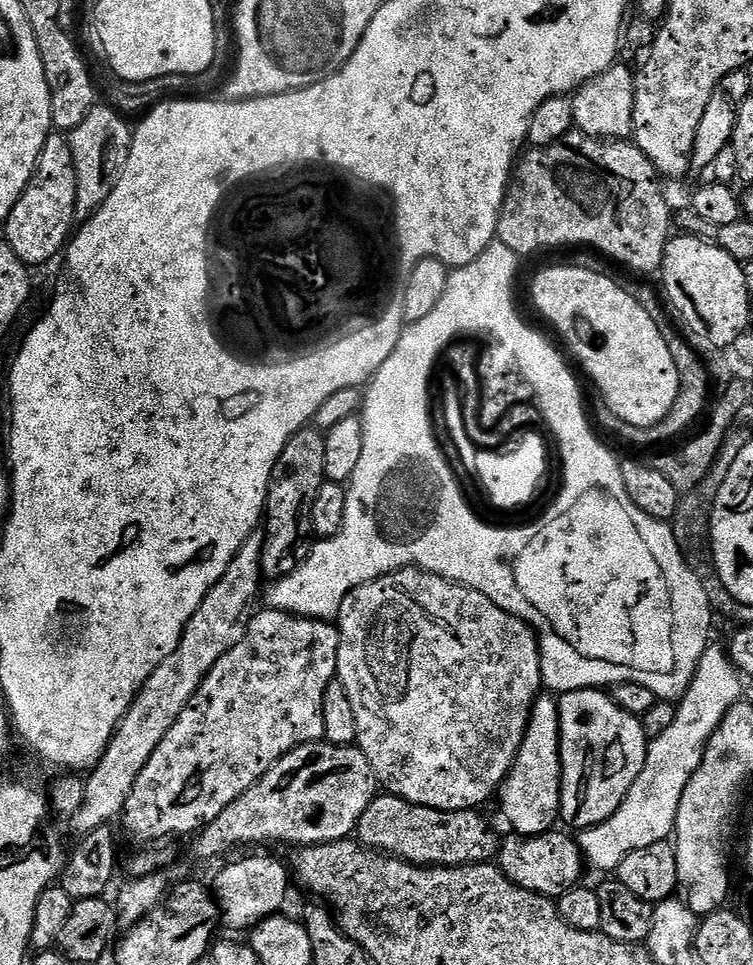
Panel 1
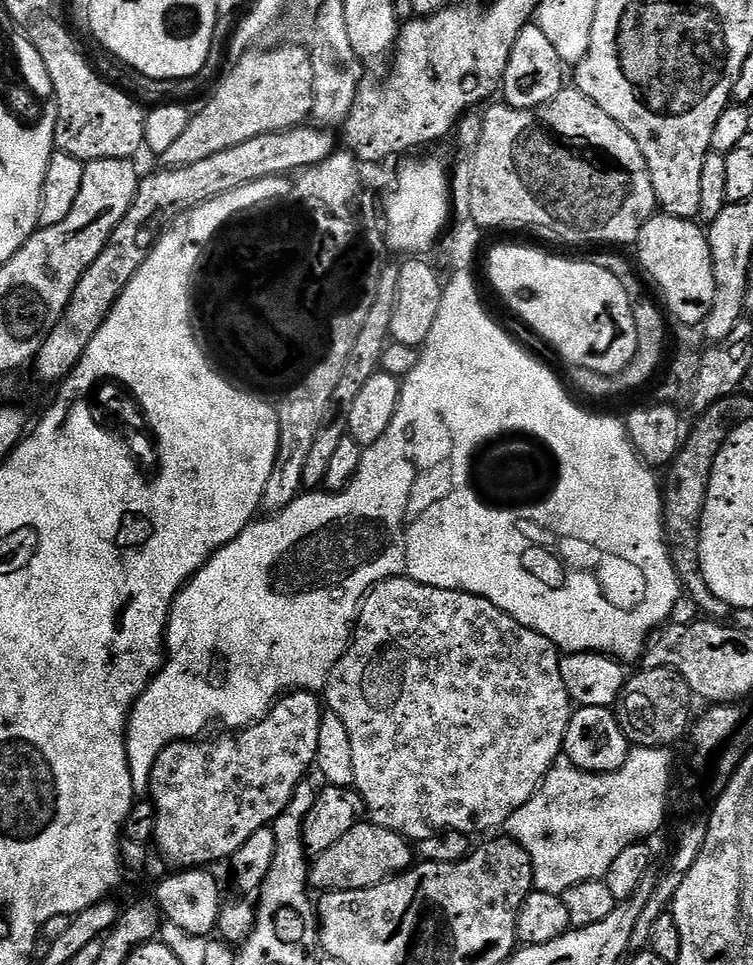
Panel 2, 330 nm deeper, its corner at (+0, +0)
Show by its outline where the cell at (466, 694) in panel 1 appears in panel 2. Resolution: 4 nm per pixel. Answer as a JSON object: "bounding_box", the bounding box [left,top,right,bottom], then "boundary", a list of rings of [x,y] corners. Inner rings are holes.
{"bounding_box":[326,576,574,834],"boundary":[[[393,576],[390,580],[375,584],[361,603],[352,643],[328,675],[326,689],[327,707],[342,718],[350,734],[350,746],[354,753],[354,788],[360,793],[363,807],[367,809],[367,819],[398,833],[408,830],[404,828],[410,827],[412,820],[421,820],[429,824],[432,830],[465,834],[488,832],[491,828],[503,829],[510,817],[539,790],[541,782],[552,769],[552,763],[561,759],[566,730],[574,711],[566,682],[562,682],[561,659],[556,645],[545,636],[522,626],[486,598],[469,592],[426,586],[409,580],[407,576]]]}

